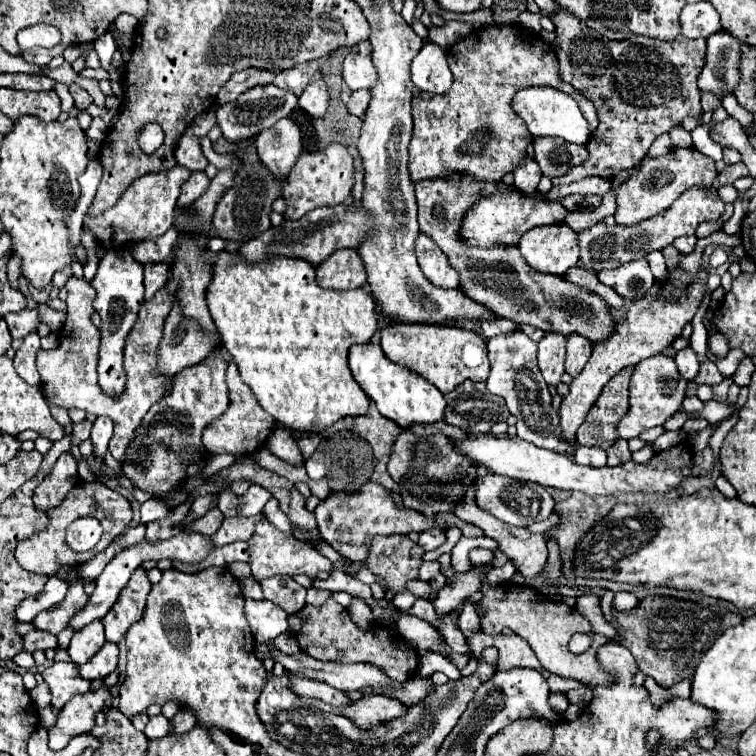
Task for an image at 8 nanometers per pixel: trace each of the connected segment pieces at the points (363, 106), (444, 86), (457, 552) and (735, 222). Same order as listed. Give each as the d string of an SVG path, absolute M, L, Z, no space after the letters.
M357 90L357 92L353 92L351 98L349 98L349 102L347 102L347 110L349 110L349 114L363 118L363 114L365 114L365 110L367 110L367 102L369 102L369 98L371 98L369 90Z
M423 44L419 54L413 58L411 78L413 84L423 92L445 94L453 84L445 50L437 44Z
M463 536L455 544L455 548L451 550L451 568L455 572L467 572L469 570L469 550L477 547L494 551L497 550L497 542L486 536L481 536L481 538L467 538L467 536Z
M738 197L734 202L734 212L727 222L724 223L722 230L729 235L734 235L738 233L741 229L741 223L745 216L742 207L742 200Z

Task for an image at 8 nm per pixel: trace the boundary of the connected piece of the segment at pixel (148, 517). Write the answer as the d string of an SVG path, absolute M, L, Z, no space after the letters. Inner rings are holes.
M151 498L140 507L141 521L143 523L166 518L171 515L172 512L173 508L156 498Z

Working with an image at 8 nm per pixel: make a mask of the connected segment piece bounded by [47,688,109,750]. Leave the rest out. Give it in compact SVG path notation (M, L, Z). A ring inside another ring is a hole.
M99 688L71 698L59 712L55 726L47 730L51 750L63 750L71 738L91 732L95 726L95 714L103 708L109 698L109 690Z

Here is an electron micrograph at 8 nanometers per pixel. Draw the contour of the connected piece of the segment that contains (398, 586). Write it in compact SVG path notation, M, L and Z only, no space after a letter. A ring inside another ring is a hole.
M379 536L371 544L367 564L387 584L387 590L401 592L409 580L417 578L423 552L407 536Z

